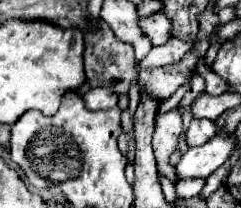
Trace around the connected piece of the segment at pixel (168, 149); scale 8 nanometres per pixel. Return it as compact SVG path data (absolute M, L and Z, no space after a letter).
M171 109L157 117L155 133L153 133L153 149L161 173L167 175L167 179L171 179L173 183L177 183L177 175L175 175L175 167L169 165L169 155L175 151L181 133L183 133L183 123L181 123L179 109Z

